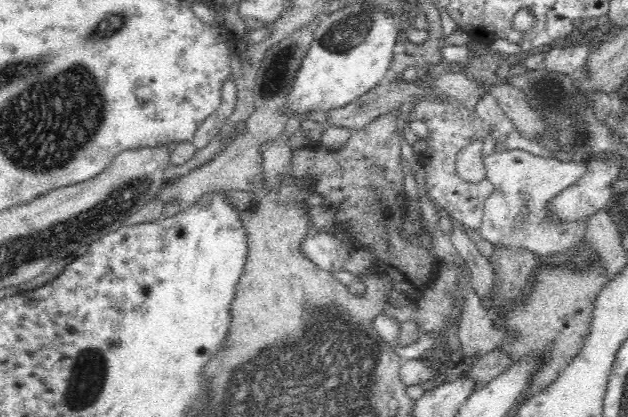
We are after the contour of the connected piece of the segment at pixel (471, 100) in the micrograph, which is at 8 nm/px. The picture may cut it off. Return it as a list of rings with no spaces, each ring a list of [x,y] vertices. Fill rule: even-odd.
[[[458,69],[454,73],[443,74],[435,76],[434,83],[432,84],[432,97],[425,97],[421,99],[412,109],[409,120],[422,120],[428,126],[428,135],[420,147],[419,156],[425,173],[425,188],[434,201],[434,204],[444,214],[448,215],[458,226],[463,226],[465,229],[480,230],[482,223],[482,214],[484,209],[484,202],[490,196],[494,186],[490,180],[481,180],[481,182],[467,182],[456,171],[456,158],[459,151],[474,140],[481,139],[487,134],[494,134],[495,131],[491,126],[488,126],[483,120],[478,117],[476,113],[476,106],[479,99],[487,94],[487,86],[480,84],[475,79],[468,76],[463,69]],[[444,95],[446,99],[439,101],[439,96]]]

